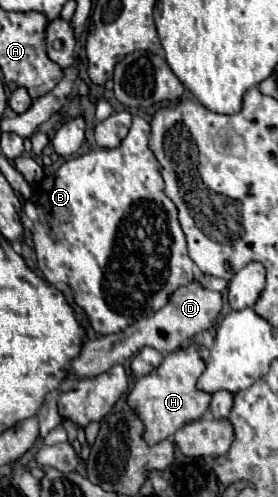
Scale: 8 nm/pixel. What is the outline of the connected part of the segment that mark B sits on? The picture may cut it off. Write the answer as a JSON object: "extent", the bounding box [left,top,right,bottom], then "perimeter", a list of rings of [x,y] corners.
{"extent":[24,115,194,333],"perimeter":[[[134,115],[128,135],[122,139],[122,143],[116,149],[88,151],[80,157],[64,161],[42,183],[34,185],[34,193],[36,193],[34,199],[24,199],[24,213],[32,221],[32,239],[34,239],[34,247],[38,247],[38,263],[40,263],[40,269],[42,269],[42,276],[47,282],[48,275],[66,275],[66,283],[72,287],[72,291],[76,295],[76,303],[88,313],[90,323],[92,323],[96,333],[118,333],[118,331],[126,329],[134,321],[134,311],[138,311],[138,317],[148,315],[150,313],[150,301],[164,301],[164,305],[166,305],[170,293],[174,293],[178,287],[194,281],[194,261],[190,259],[190,255],[186,251],[186,239],[184,239],[184,233],[182,233],[178,217],[176,217],[178,211],[174,209],[174,203],[162,193],[160,167],[158,167],[156,157],[148,149],[148,133],[150,133],[148,121]]]}

